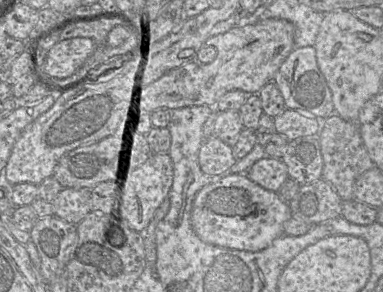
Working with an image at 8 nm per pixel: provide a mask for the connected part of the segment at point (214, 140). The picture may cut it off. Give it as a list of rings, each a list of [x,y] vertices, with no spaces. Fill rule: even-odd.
[[[213,135],[204,139],[199,151],[199,165],[204,174],[224,174],[236,163],[231,146]]]

